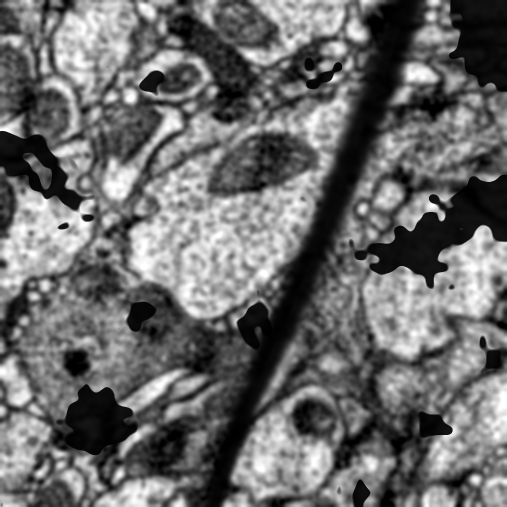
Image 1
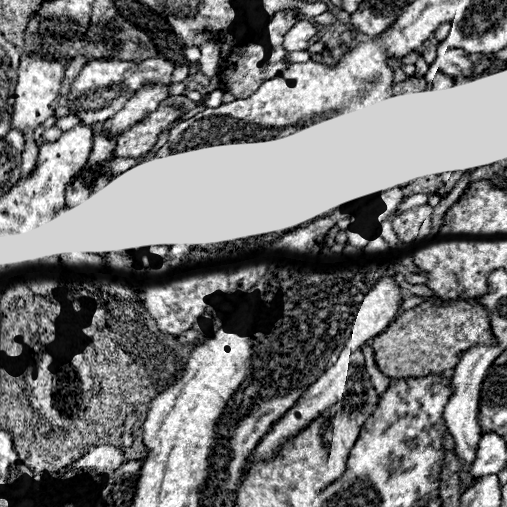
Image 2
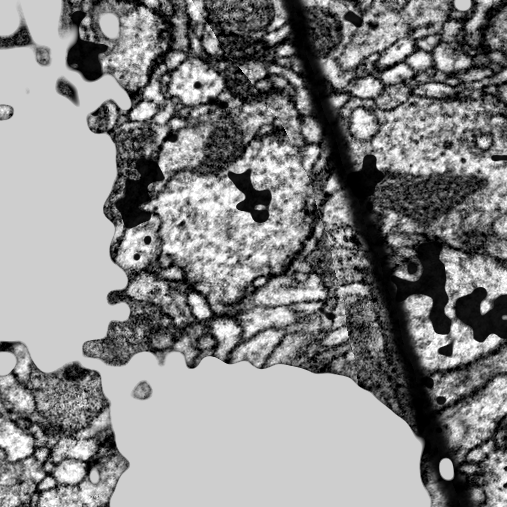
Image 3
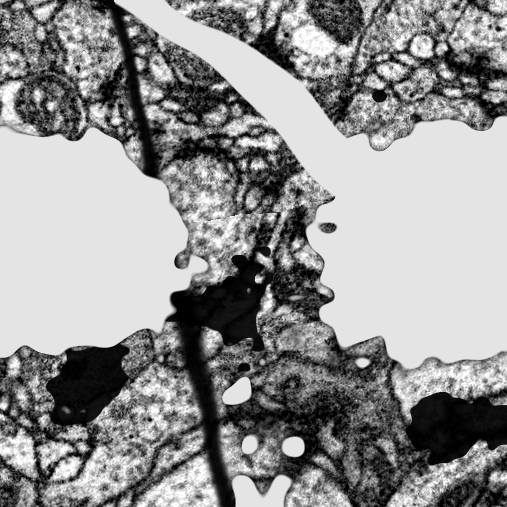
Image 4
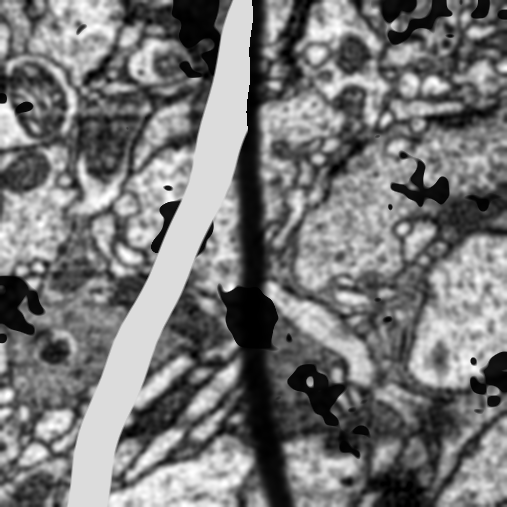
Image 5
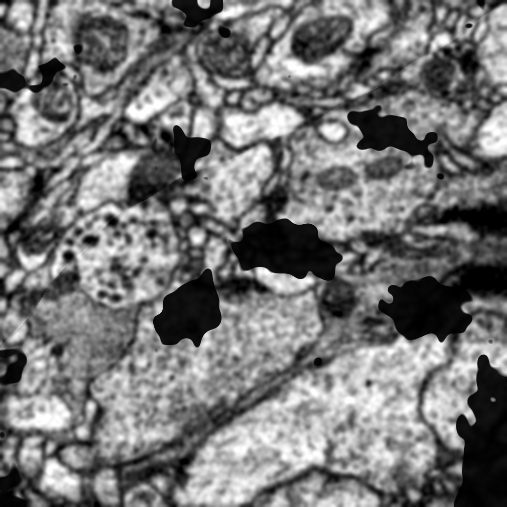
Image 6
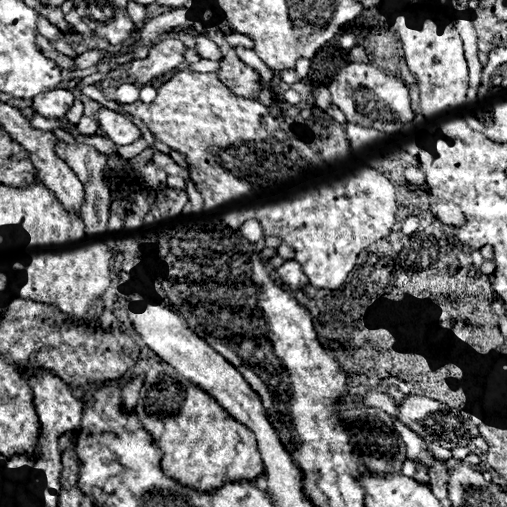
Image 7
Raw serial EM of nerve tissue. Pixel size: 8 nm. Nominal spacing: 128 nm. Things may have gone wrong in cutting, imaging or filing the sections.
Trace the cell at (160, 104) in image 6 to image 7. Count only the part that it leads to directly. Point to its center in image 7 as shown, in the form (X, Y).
(363, 94)

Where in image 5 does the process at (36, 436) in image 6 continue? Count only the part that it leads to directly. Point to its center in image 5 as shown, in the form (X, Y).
(53, 423)

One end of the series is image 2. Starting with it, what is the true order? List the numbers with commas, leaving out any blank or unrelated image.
2, 7, 1, 5, 3, 4, 6

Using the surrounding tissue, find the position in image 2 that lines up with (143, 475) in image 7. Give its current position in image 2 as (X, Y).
(374, 477)

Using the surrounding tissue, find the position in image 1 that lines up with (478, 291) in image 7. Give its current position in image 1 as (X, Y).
(37, 316)

